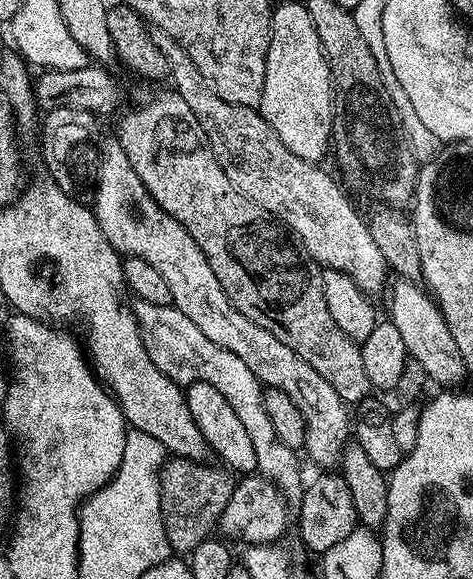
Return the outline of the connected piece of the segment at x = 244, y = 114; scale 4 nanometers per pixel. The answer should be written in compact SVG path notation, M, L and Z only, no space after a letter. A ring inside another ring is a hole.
M151 27L150 34L153 45L157 45L168 62L169 79L175 82L172 83L173 90L185 97L193 117L197 117L208 145L213 149L221 169L225 169L225 177L233 181L242 195L275 216L292 232L320 268L353 277L362 291L376 293L381 290L389 276L389 266L373 241L368 222L359 217L346 193L339 188L340 180L322 171L319 163L310 163L297 157L297 153L289 153L289 149L281 145L281 137L273 133L256 108L233 105L222 99L192 65L185 49L169 37L169 33L160 27Z

